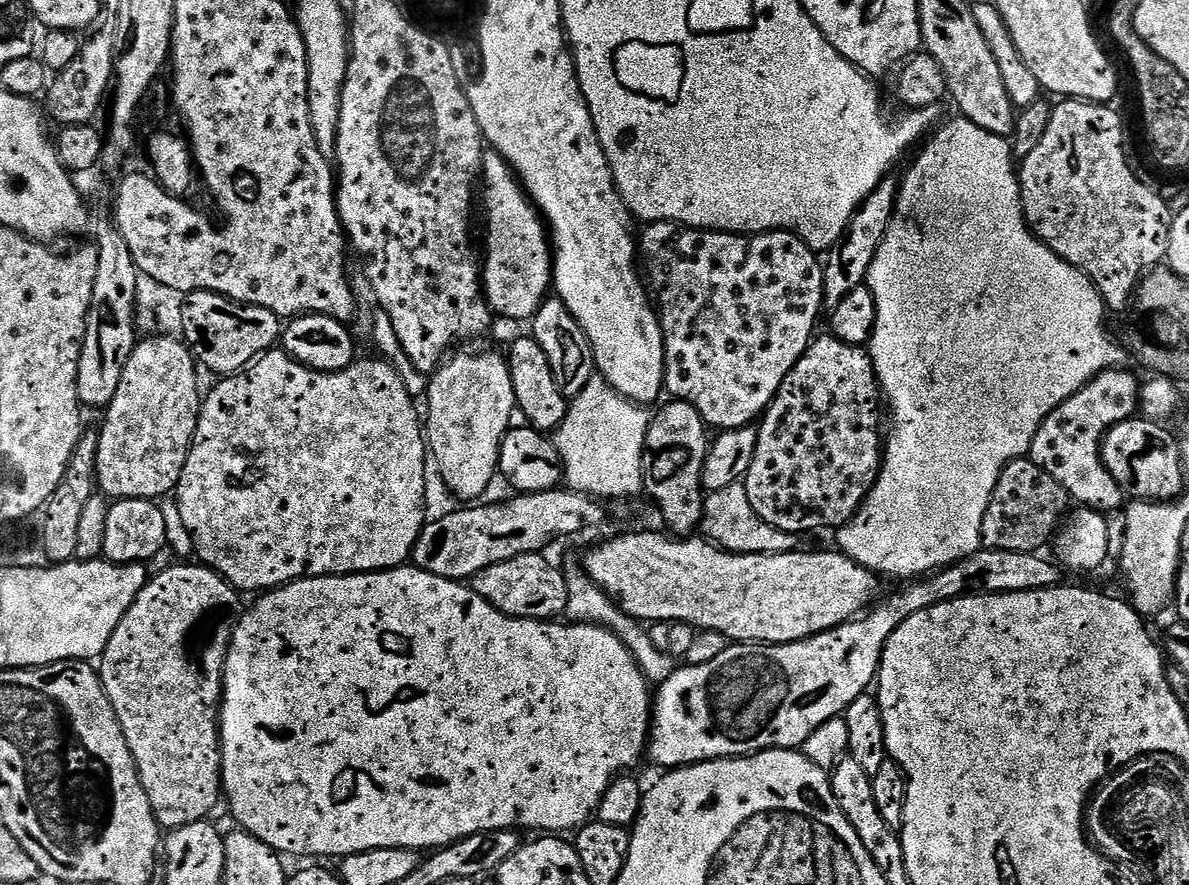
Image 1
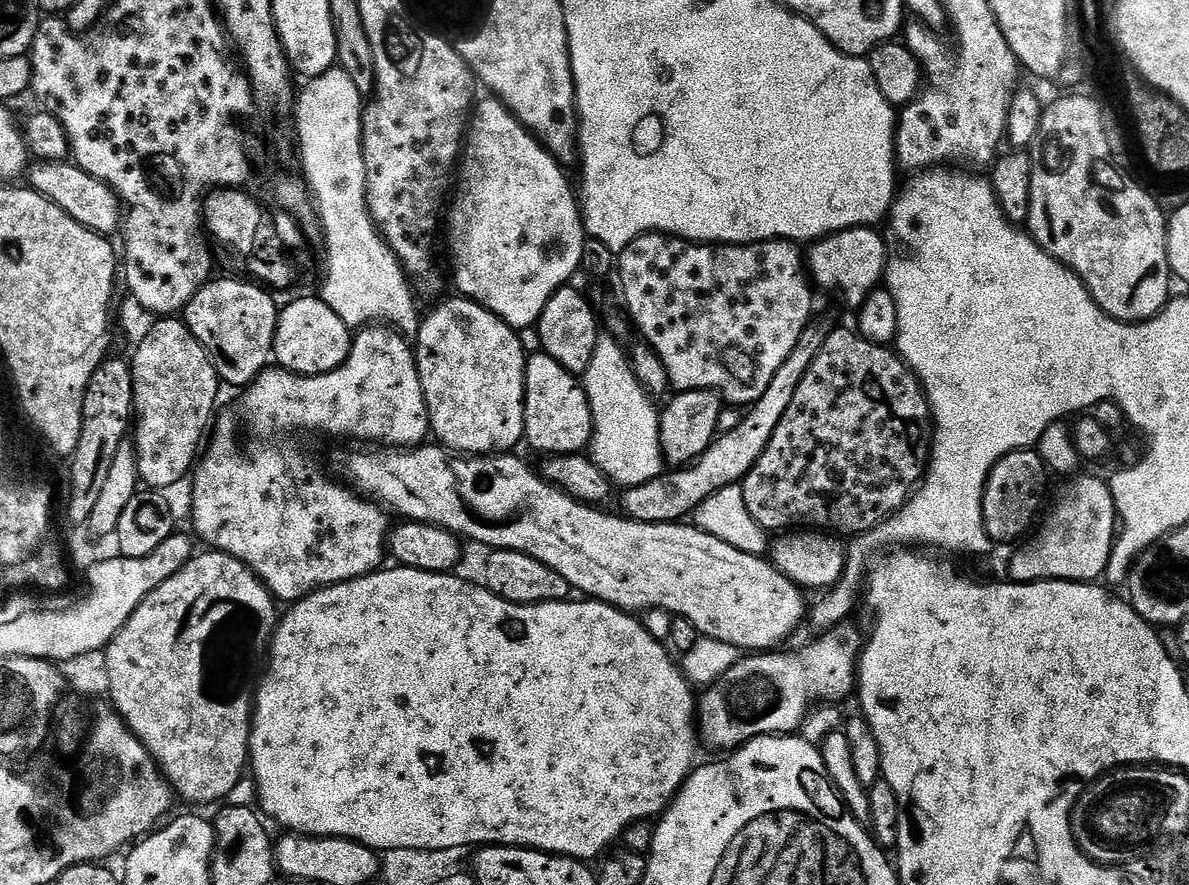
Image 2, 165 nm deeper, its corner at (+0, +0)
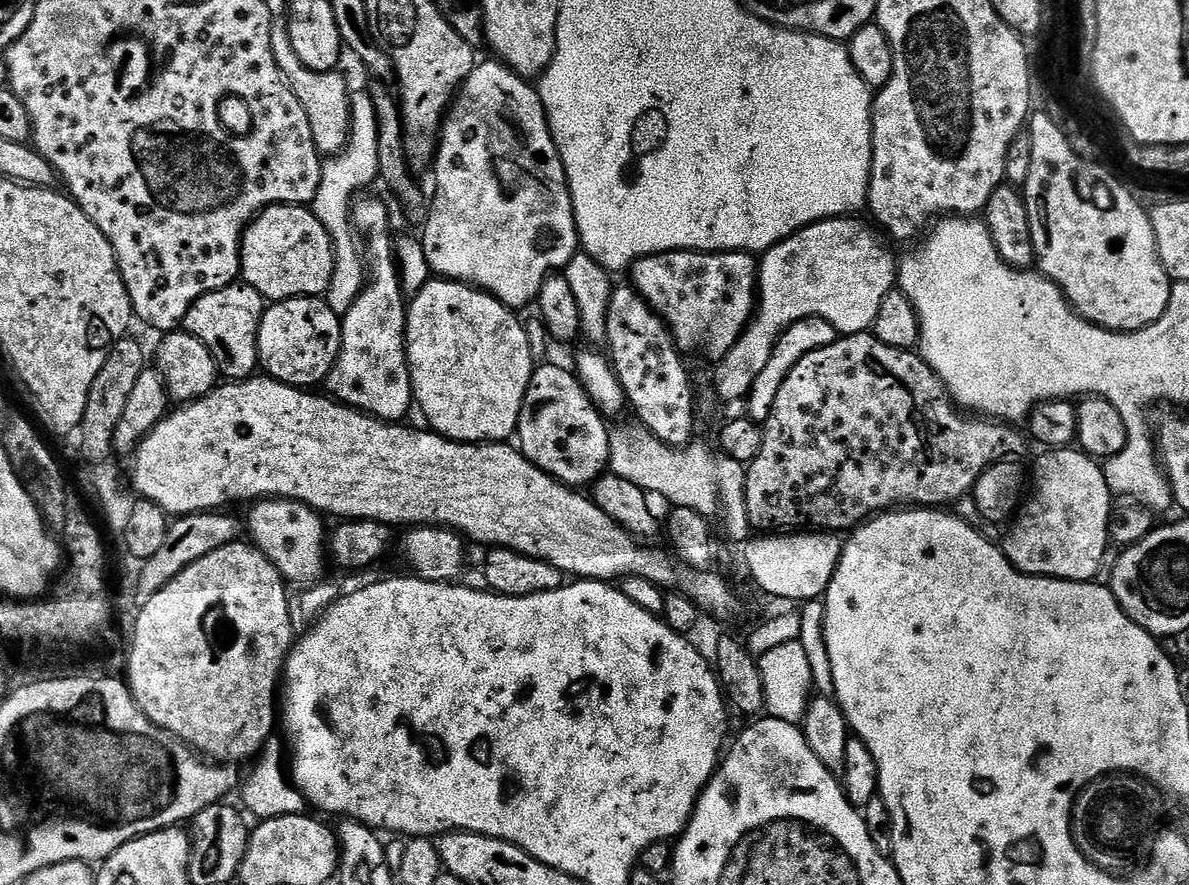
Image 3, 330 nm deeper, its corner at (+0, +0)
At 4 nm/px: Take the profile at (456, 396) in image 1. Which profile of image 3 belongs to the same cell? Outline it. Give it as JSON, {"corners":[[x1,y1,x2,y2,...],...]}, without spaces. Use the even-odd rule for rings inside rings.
{"corners":[[432,278,423,289,411,297,406,308,406,347,408,350,408,373,412,379,412,394,418,408,424,411,428,419,427,427,438,436,447,440,459,440,462,444,478,444,481,442,504,442,508,435,515,433,520,426,520,411,526,398,526,390,530,386,530,378,534,371,532,364,532,344,528,341,528,332,520,325,520,320,513,309,496,300,488,292,482,292,470,284,461,284,458,280]]}

